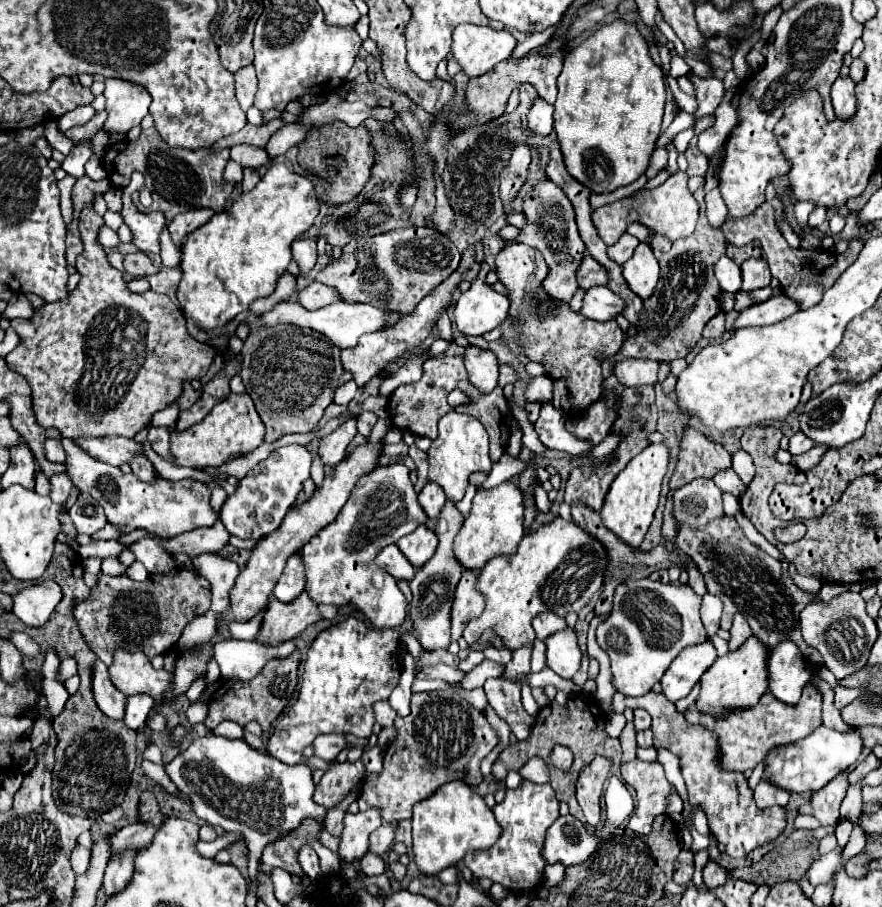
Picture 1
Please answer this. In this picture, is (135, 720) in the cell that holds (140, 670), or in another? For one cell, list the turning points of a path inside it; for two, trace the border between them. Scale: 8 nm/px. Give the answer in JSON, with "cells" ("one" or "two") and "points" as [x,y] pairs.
{"cells":"two","points":[[127,696],[142,694],[150,695],[155,700],[156,707]]}

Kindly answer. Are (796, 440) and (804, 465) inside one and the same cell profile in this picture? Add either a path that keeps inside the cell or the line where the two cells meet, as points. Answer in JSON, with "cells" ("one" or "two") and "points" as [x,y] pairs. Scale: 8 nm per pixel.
{"cells":"two","points":[[793,456],[802,455],[803,453],[806,453],[807,451],[813,449],[813,447],[816,447],[816,445]]}

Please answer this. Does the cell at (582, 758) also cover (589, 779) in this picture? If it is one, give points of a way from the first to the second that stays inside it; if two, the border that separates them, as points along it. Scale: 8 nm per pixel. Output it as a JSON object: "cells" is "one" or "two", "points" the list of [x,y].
{"cells":"two","points":[[596,826],[591,826],[587,823],[583,810],[577,801],[577,781],[580,772],[595,757],[603,756],[611,759]]}

